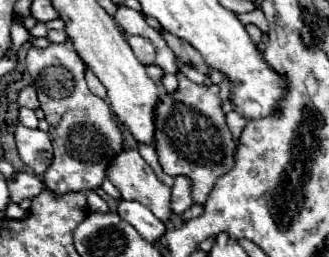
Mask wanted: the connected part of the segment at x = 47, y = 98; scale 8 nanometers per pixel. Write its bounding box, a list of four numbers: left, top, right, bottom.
[27,38,123,194]

